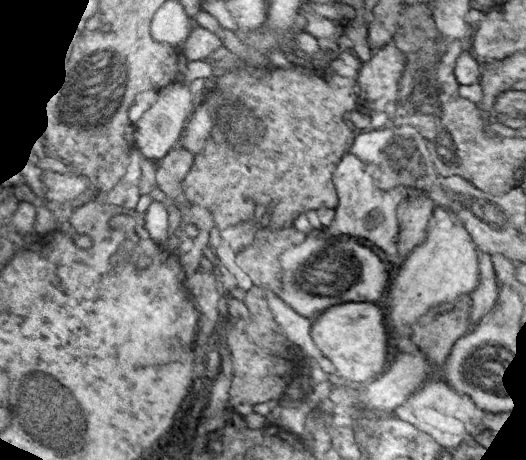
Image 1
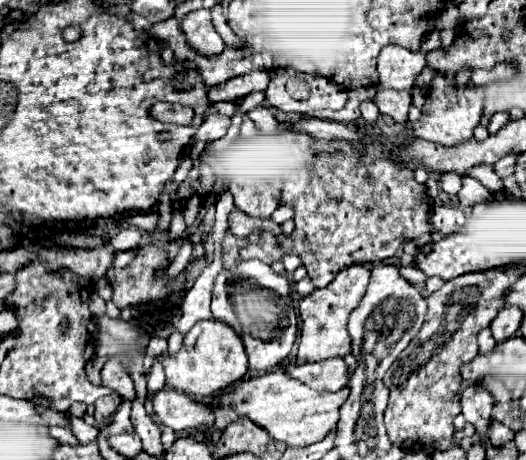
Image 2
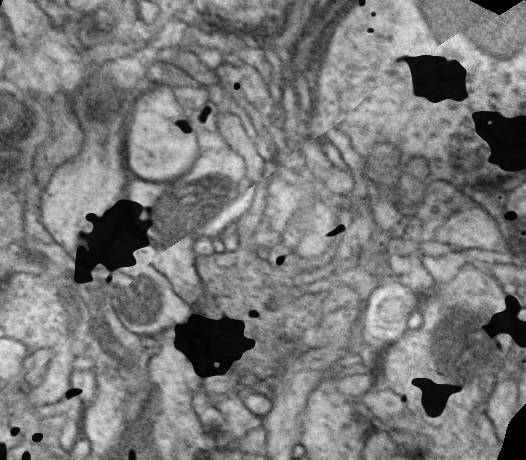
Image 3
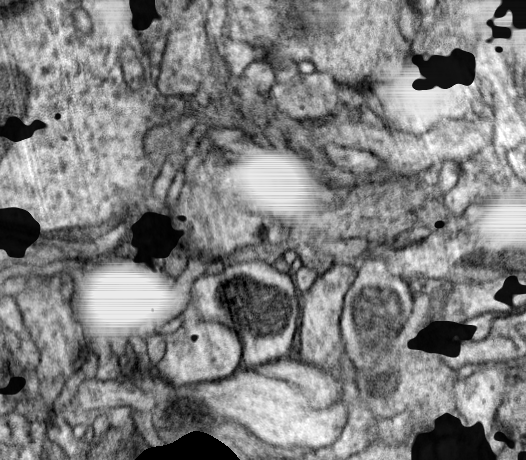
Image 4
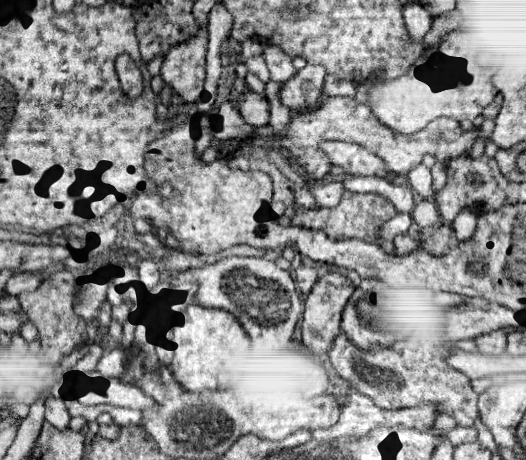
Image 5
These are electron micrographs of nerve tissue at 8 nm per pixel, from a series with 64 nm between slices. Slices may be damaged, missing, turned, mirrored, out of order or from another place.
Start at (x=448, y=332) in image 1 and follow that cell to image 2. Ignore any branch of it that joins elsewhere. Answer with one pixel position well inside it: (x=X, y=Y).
(x=244, y=436)

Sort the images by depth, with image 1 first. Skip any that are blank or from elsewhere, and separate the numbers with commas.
1, 2, 3, 4, 5

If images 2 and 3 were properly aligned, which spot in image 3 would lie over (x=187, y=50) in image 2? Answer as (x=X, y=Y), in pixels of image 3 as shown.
(x=465, y=215)

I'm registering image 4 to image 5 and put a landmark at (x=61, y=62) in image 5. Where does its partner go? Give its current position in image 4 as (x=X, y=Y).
(x=70, y=50)

